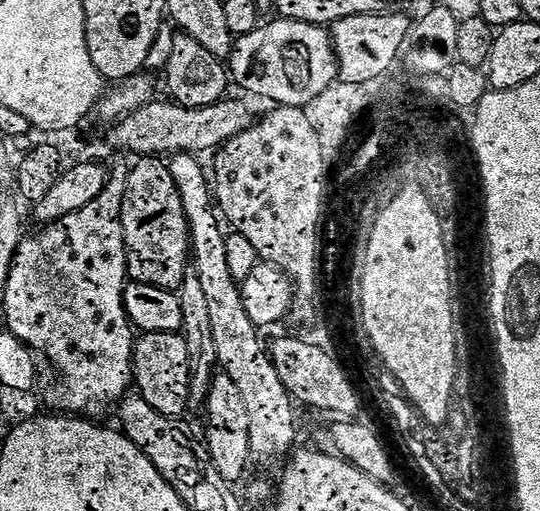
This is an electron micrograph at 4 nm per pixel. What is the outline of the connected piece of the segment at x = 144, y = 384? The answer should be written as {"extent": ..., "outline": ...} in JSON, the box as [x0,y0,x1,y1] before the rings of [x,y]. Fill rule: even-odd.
{"extent":[133,332,191,417],"outline":[[[175,332],[144,333],[133,349],[133,378],[136,391],[155,410],[159,410],[159,414],[184,417],[189,412],[191,394],[191,358],[184,335]]]}

